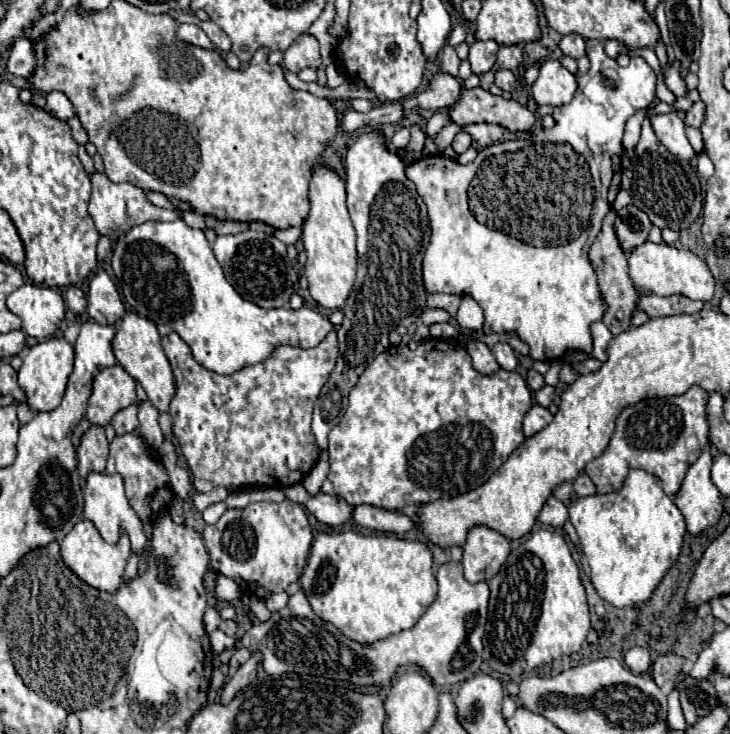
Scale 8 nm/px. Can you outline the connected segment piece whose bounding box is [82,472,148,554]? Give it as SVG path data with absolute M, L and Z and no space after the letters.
M90 472L88 478L82 482L82 490L84 490L84 520L90 520L96 530L100 532L100 536L114 544L120 536L120 528L124 528L130 536L132 542L132 550L136 554L140 554L144 548L148 548L148 538L144 534L142 522L136 516L136 512L132 510L132 506L128 504L128 498L124 494L124 486L122 486L122 478L120 474L100 474L100 472Z

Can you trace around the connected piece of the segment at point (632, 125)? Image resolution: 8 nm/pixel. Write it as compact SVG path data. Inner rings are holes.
M640 110L636 112L632 118L628 118L626 122L626 132L624 132L624 148L626 150L632 150L636 144L638 144L638 138L640 138L640 126L642 126L642 120L646 118L646 110Z

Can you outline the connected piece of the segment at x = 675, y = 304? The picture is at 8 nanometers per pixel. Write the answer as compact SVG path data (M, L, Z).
M642 294L638 302L638 310L646 312L650 318L666 318L676 314L696 314L704 308L702 302L690 300L686 296L656 296L656 294Z

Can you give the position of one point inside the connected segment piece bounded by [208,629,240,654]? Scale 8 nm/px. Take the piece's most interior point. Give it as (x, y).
(219, 641)

